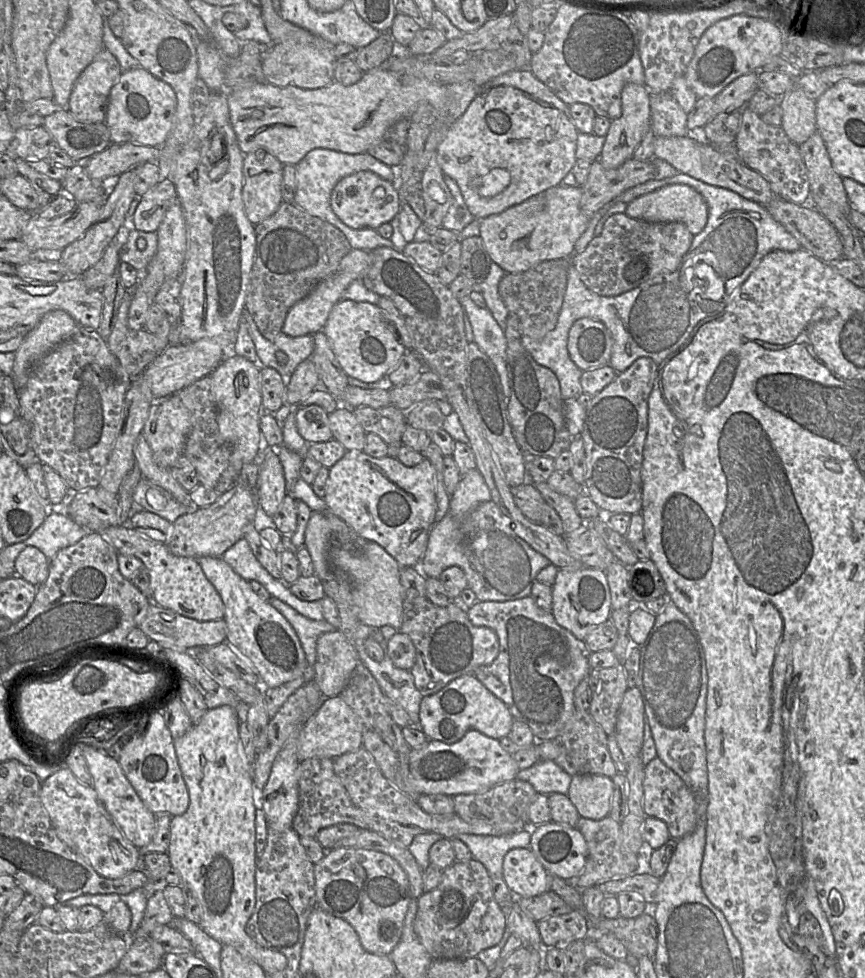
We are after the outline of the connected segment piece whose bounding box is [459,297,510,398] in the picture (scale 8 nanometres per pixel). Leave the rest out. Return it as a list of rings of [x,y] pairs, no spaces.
[[[469,297],[459,300],[472,327],[473,341],[487,354],[497,368],[506,397],[510,394],[507,371],[507,339],[502,327],[487,308],[478,307]]]

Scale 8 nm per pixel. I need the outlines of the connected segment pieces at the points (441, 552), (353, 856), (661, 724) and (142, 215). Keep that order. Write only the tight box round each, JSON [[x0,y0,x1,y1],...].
[[413,500,550,602],[314,847,413,956],[631,601,708,797],[133,181,178,232]]

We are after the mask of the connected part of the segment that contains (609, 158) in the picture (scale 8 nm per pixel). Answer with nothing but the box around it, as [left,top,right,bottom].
[599,84,651,169]

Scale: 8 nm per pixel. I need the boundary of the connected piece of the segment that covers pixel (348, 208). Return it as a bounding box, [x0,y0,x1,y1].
[330,171,401,230]

